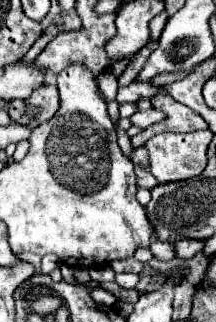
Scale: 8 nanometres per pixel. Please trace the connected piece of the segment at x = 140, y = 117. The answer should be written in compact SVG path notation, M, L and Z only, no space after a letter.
M151 107L149 111L137 111L135 115L131 115L131 125L133 125L133 127L139 127L139 129L145 129L145 127L149 127L151 123L157 123L157 121L161 121L161 119L163 119L163 113L155 111L155 109Z

